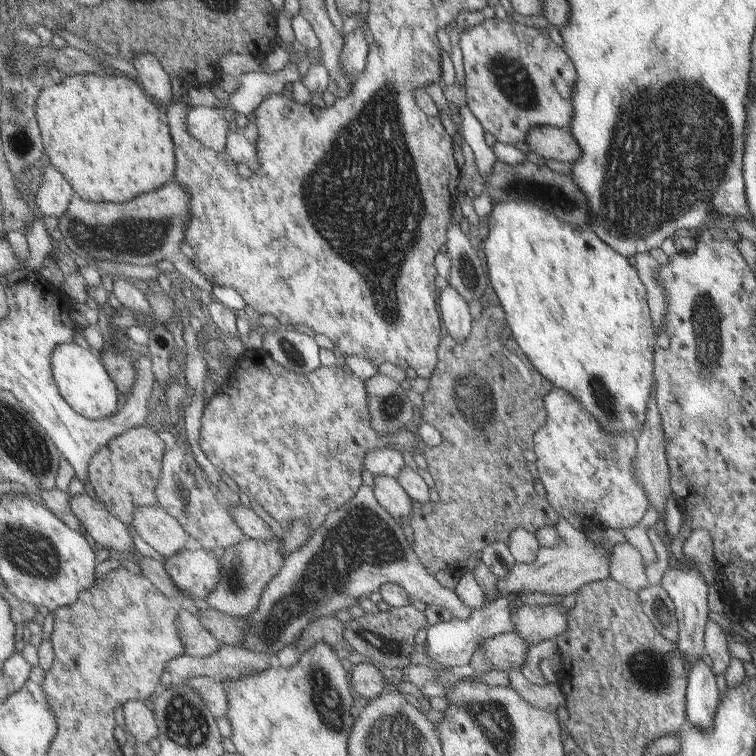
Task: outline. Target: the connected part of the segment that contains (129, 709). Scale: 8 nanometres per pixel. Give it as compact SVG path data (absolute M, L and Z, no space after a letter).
M130 700L124 704L124 718L127 730L137 744L147 743L151 738L163 734L155 714L143 701Z

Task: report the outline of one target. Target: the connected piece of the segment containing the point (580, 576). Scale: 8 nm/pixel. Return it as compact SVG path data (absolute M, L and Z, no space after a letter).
M558 517L555 530L560 542L550 548L539 547L536 559L529 564L515 563L513 568L496 582L497 597L502 595L519 594L575 594L580 586L587 583L602 581L610 576L608 557L601 547L593 546L586 540L587 532L581 531L570 525L563 517Z

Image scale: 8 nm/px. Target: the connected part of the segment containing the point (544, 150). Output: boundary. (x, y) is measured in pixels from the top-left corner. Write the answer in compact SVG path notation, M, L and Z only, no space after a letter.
M540 125L528 132L524 140L528 150L538 154L543 159L553 158L559 162L571 162L579 158L579 146L569 136L567 128L553 125Z

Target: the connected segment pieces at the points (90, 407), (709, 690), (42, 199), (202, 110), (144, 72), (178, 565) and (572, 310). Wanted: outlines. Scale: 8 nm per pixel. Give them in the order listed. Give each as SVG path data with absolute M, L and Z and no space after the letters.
M76 343L60 344L52 354L52 373L65 400L90 419L104 419L117 414L119 408L119 392L115 378L104 362L95 356L89 347Z
M701 659L690 663L687 678L686 720L689 725L711 730L719 704L715 675Z
M53 165L38 172L36 180L39 182L36 202L43 216L61 219L69 210L71 201L76 195L75 189Z
M200 106L188 112L188 131L201 143L216 150L225 150L228 134L233 125L225 123L221 110L216 112L207 106Z
M142 52L135 55L131 63L138 72L137 78L141 86L165 110L173 96L173 86L159 58L151 52Z
M203 548L197 551L183 550L173 557L168 557L164 565L166 572L181 592L190 595L198 605L203 605L205 599L212 593L216 584L220 582L221 551L214 550L213 556L204 552Z
M511 200L494 204L483 225L487 278L521 354L553 387L569 393L607 432L638 432L647 420L655 379L654 338L648 298L635 270L593 232L563 224L544 209Z

